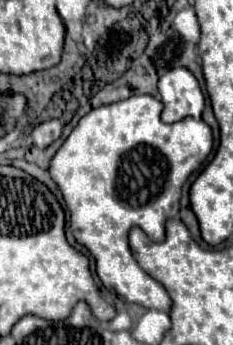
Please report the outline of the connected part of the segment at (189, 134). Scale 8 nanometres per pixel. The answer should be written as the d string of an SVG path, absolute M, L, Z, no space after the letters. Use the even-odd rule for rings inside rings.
M131 96L127 100L93 108L79 120L77 128L69 134L65 144L51 160L49 172L63 192L67 208L71 212L71 230L77 242L81 242L97 260L97 274L105 288L115 290L123 300L169 312L171 298L167 290L153 280L147 272L137 268L133 254L129 252L129 230L139 226L151 240L165 240L165 222L179 214L181 188L187 178L197 172L213 150L213 132L203 120L183 118L175 124L161 120L163 104L155 96Z

